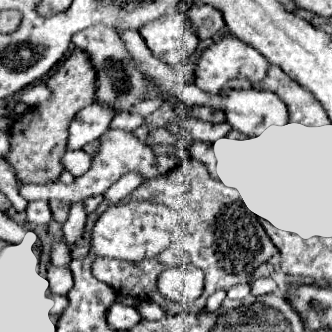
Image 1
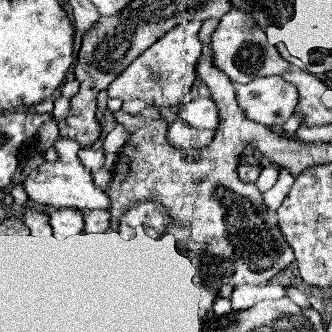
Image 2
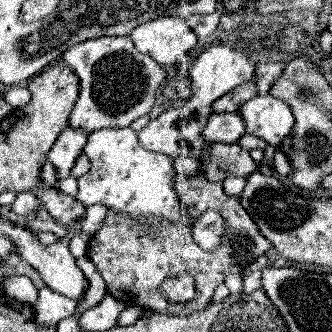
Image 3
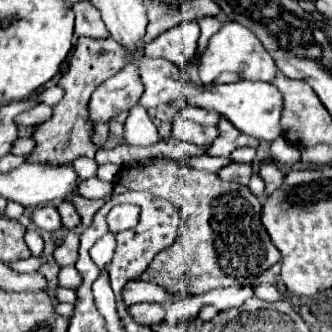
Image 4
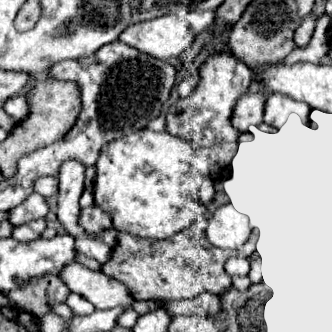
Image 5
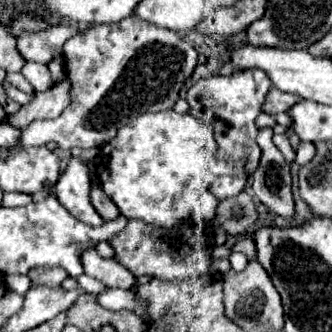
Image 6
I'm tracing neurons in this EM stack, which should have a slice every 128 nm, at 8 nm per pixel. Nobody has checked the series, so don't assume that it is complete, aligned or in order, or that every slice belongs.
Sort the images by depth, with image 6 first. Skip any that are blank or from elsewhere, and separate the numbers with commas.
6, 5, 3, 1, 4, 2

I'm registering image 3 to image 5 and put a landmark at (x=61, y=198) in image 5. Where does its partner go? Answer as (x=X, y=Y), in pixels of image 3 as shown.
(x=48, y=193)

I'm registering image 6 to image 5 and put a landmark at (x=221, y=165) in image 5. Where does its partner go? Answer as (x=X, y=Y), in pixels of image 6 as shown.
(x=232, y=152)

